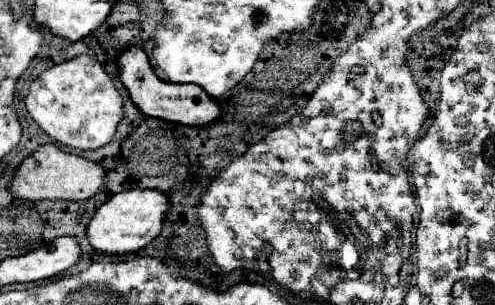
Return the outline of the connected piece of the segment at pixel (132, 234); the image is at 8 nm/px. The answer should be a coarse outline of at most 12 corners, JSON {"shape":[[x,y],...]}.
{"shape":[[114,194],[88,222],[94,254],[138,252],[160,234],[168,198]]}

